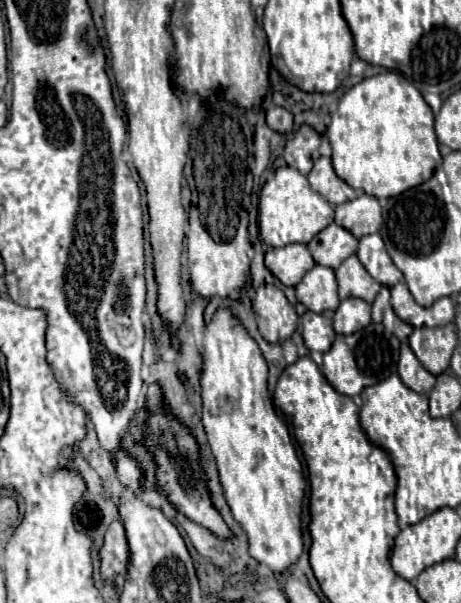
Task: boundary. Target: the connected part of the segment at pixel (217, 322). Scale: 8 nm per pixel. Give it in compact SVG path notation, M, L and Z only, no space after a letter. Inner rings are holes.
M218 307L214 315L204 323L204 341L202 341L202 423L208 435L210 449L218 463L220 483L230 505L234 519L248 533L248 551L250 555L268 565L272 571L282 573L292 565L302 553L302 531L300 531L300 511L304 497L304 475L302 465L296 457L294 445L290 441L288 427L276 415L274 405L268 395L266 377L268 365L258 347L258 343L250 337L242 321L232 313L230 307Z

